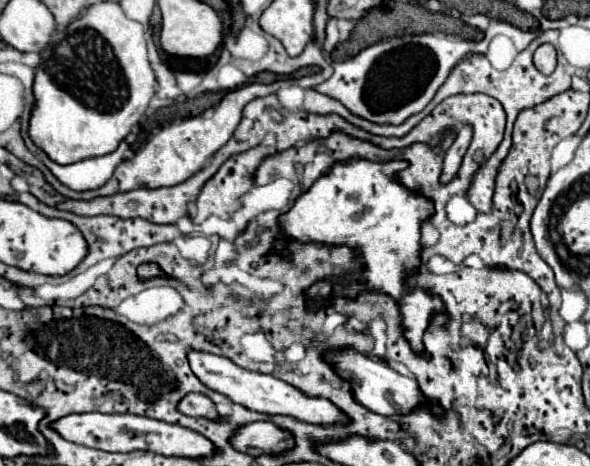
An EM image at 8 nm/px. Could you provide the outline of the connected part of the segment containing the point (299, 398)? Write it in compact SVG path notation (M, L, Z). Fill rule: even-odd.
M191 351L189 353L189 365L191 365L193 373L209 389L223 393L231 401L235 401L235 403L251 409L251 411L259 411L259 413L265 413L265 415L291 415L293 419L299 419L303 423L315 423L315 425L351 423L347 419L347 415L343 415L343 411L339 411L339 407L335 407L329 399L305 395L303 391L295 389L293 385L289 385L281 379L275 379L273 375L263 375L263 373L253 373L253 371L247 371L247 369L241 369L233 361L229 361L227 357Z

